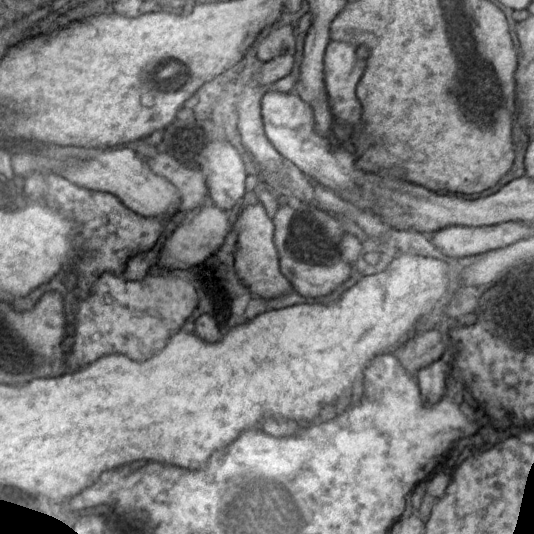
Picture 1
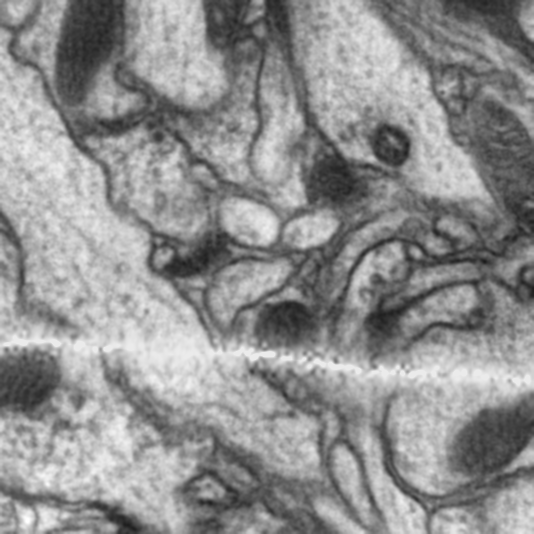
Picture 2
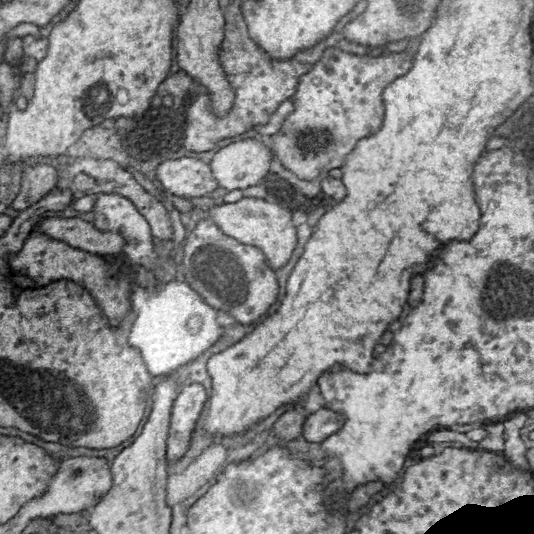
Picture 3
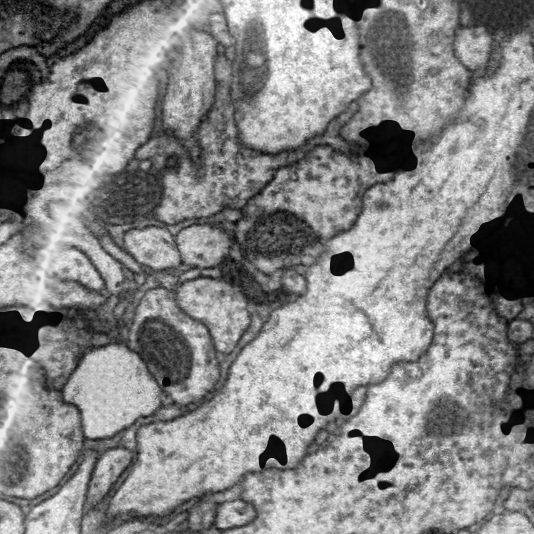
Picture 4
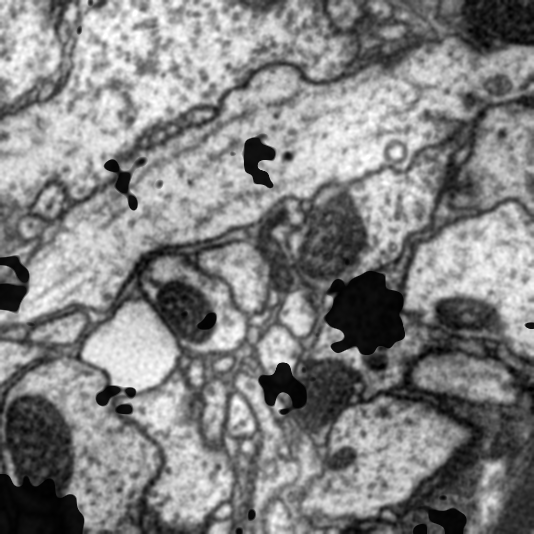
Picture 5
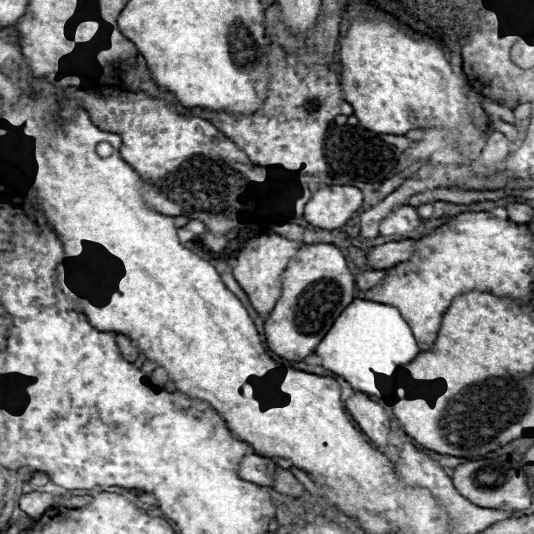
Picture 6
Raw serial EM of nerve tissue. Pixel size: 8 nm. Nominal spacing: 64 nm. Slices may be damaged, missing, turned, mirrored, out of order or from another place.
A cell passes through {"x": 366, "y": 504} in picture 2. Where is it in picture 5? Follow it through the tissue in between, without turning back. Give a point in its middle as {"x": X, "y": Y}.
{"x": 67, "y": 329}

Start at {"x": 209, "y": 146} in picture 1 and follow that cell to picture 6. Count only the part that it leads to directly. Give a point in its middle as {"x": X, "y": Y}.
{"x": 331, "y": 207}

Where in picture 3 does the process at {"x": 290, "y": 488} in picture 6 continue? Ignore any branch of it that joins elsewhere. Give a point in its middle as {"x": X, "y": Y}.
{"x": 289, "y": 426}

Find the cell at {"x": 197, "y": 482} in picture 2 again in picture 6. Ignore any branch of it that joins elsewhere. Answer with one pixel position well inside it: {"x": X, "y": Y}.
{"x": 259, "y": 470}

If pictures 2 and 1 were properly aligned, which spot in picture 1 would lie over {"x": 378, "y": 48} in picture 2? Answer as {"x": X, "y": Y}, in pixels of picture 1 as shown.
{"x": 76, "y": 57}

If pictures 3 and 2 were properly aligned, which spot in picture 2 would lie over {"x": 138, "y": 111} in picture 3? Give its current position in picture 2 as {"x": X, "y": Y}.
{"x": 350, "y": 162}

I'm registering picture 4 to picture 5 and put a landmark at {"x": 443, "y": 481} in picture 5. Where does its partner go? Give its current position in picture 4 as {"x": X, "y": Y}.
{"x": 94, "y": 35}

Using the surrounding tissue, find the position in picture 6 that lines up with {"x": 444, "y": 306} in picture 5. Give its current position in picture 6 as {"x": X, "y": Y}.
{"x": 239, "y": 60}

